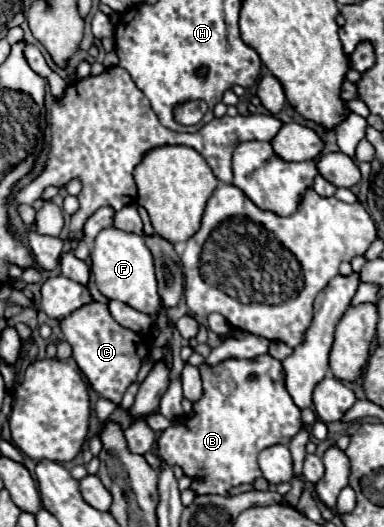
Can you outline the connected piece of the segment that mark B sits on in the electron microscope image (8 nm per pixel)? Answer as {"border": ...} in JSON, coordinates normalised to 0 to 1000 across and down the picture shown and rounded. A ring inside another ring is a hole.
{"border":[[[701,672],[659,683],[581,683],[576,691],[518,694],[529,717],[529,751],[503,767],[508,789],[451,801],[414,831],[414,861],[435,880],[466,880],[487,903],[503,907],[497,926],[513,937],[591,937],[596,926],[622,918],[654,918],[674,907],[669,861],[716,843],[753,843],[784,816],[784,778],[763,767],[763,755],[742,740],[742,702],[732,687]]]}

